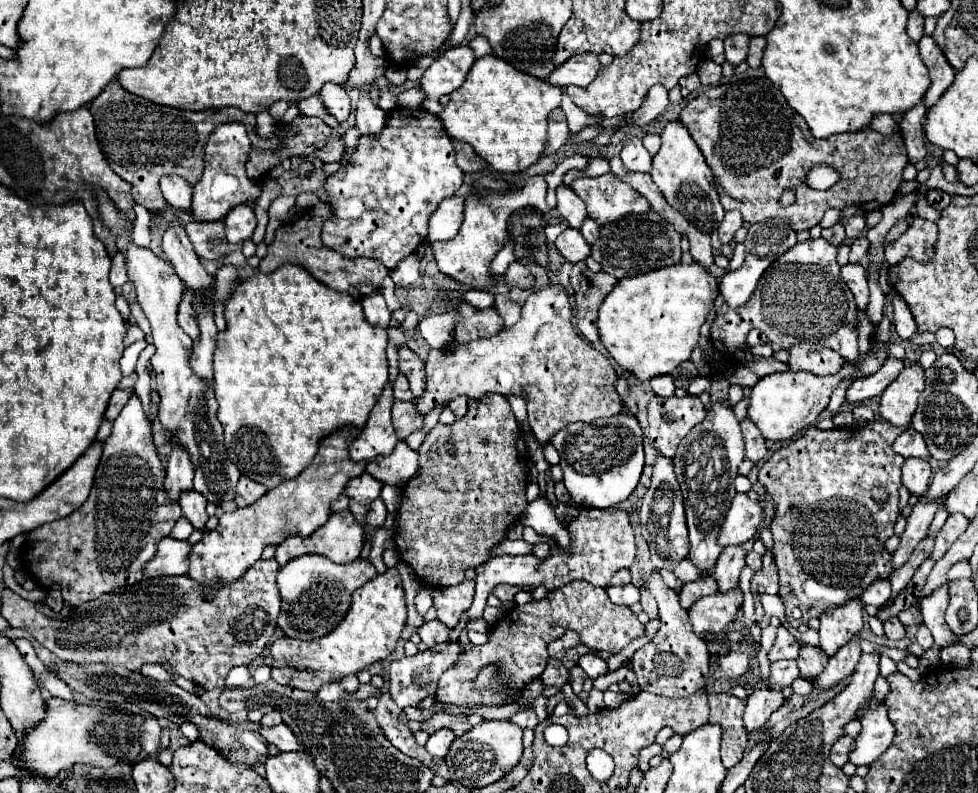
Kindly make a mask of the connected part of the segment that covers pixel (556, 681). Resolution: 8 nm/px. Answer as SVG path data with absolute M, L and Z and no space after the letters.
M549 658L541 678L547 686L562 687L567 683L569 675L570 670L564 667L560 660Z

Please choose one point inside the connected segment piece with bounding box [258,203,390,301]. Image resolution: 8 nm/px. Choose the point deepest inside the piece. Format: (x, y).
(299, 243)

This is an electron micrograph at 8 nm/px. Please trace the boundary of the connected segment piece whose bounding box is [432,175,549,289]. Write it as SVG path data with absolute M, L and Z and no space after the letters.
M542 175L530 177L524 187L518 193L508 195L486 195L486 197L468 197L466 211L464 211L464 223L458 231L458 235L450 241L436 241L432 243L432 253L436 259L436 265L440 273L472 287L472 289L486 289L490 287L490 263L496 257L496 253L508 243L508 217L522 207L534 207L547 213L549 207L544 201L546 197L546 181Z

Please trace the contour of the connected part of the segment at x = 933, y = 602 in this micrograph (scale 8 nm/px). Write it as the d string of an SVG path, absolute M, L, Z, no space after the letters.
M942 585L930 597L922 599L922 619L924 619L924 625L930 629L934 641L936 641L936 645L940 649L958 643L958 635L954 635L948 629L946 621L944 621L944 611L946 611L946 605L948 605L946 589L948 589L948 585Z

